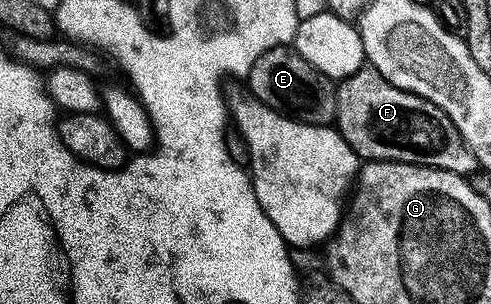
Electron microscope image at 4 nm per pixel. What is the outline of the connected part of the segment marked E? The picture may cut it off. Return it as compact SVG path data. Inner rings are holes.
M282 46L263 53L251 66L247 77L248 91L253 99L263 102L276 112L301 120L304 124L332 125L337 118L337 90L330 80L311 62L298 54L296 47Z

